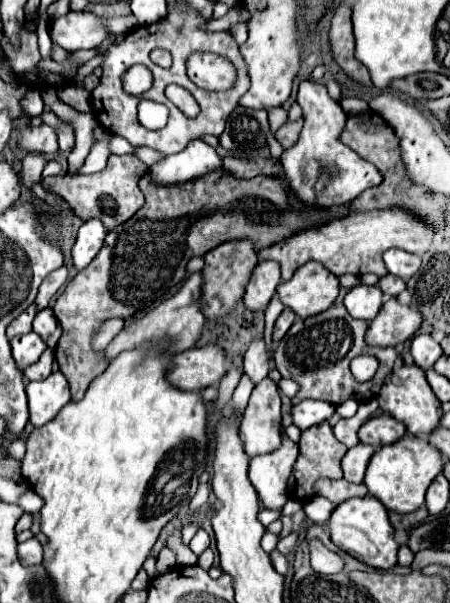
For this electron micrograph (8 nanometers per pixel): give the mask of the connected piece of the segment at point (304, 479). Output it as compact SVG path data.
M323 421L319 425L309 427L307 431L301 433L299 439L299 459L291 471L289 477L289 495L297 501L303 501L303 497L313 497L313 483L321 477L329 477L329 479L341 479L343 471L341 471L341 459L347 453L345 445L339 443L333 435L333 427Z

